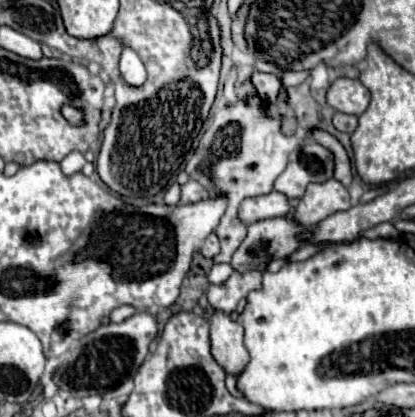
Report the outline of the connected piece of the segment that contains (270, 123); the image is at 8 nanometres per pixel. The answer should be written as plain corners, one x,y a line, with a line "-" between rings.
247,80
239,88
239,102
229,108
219,108
213,116
213,124
205,130
197,150
185,166
185,172
203,184
211,196
219,192
227,192
227,212
223,214
219,226
215,228
217,238
221,240
221,252
213,258
213,262
229,262
233,252
239,248
243,236
247,234
247,226
239,222
237,208
247,196
261,196
273,190
275,178
285,170
287,156
297,148
299,140
295,136
285,136
279,130
277,118
267,118
265,108
261,106
251,82

